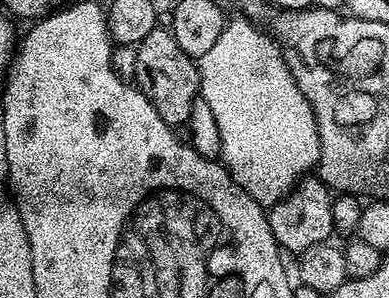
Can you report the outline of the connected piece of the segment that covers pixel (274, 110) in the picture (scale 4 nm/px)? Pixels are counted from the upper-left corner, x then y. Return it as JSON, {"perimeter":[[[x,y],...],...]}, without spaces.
{"perimeter":[[[238,16],[226,23],[217,42],[198,59],[199,93],[209,104],[221,132],[222,165],[242,190],[249,192],[260,206],[270,208],[290,192],[300,178],[310,175],[319,165],[319,129],[309,100],[297,88],[283,52],[270,33],[262,34],[254,21]]]}

